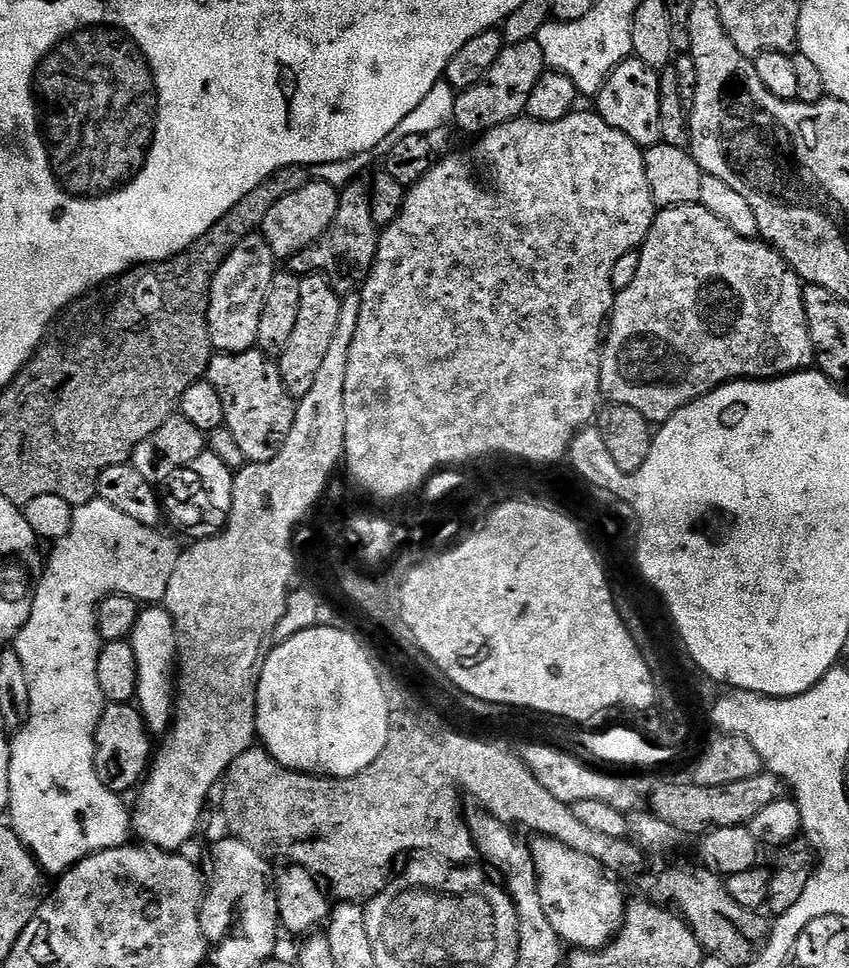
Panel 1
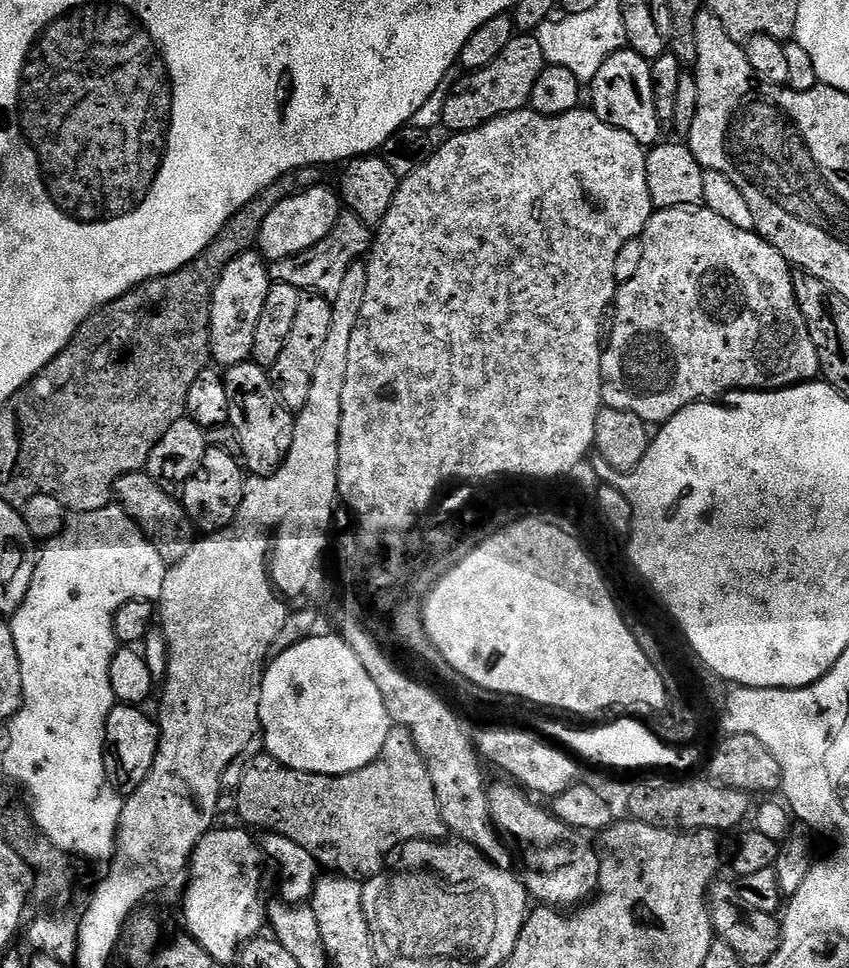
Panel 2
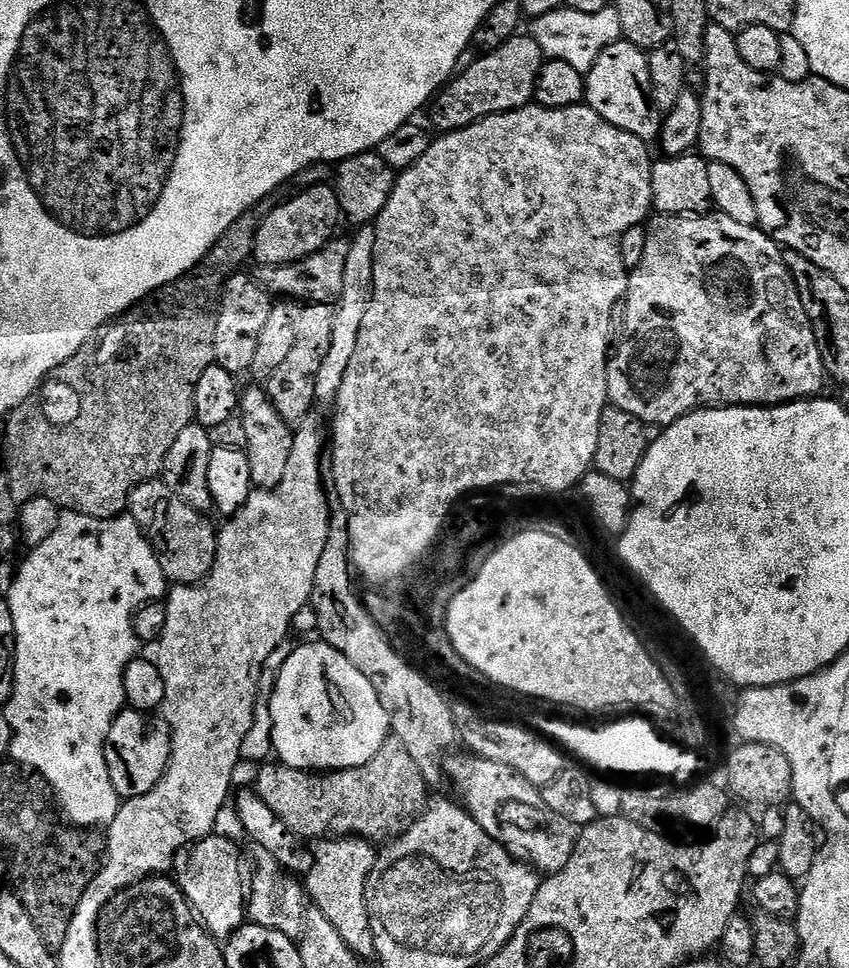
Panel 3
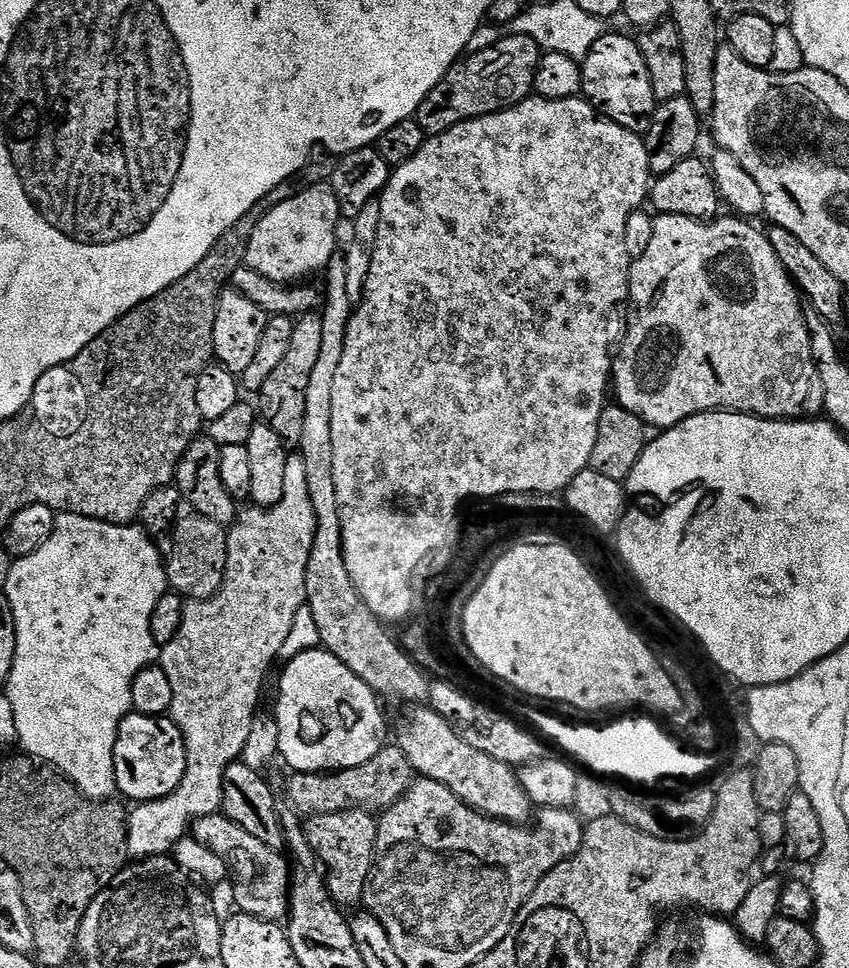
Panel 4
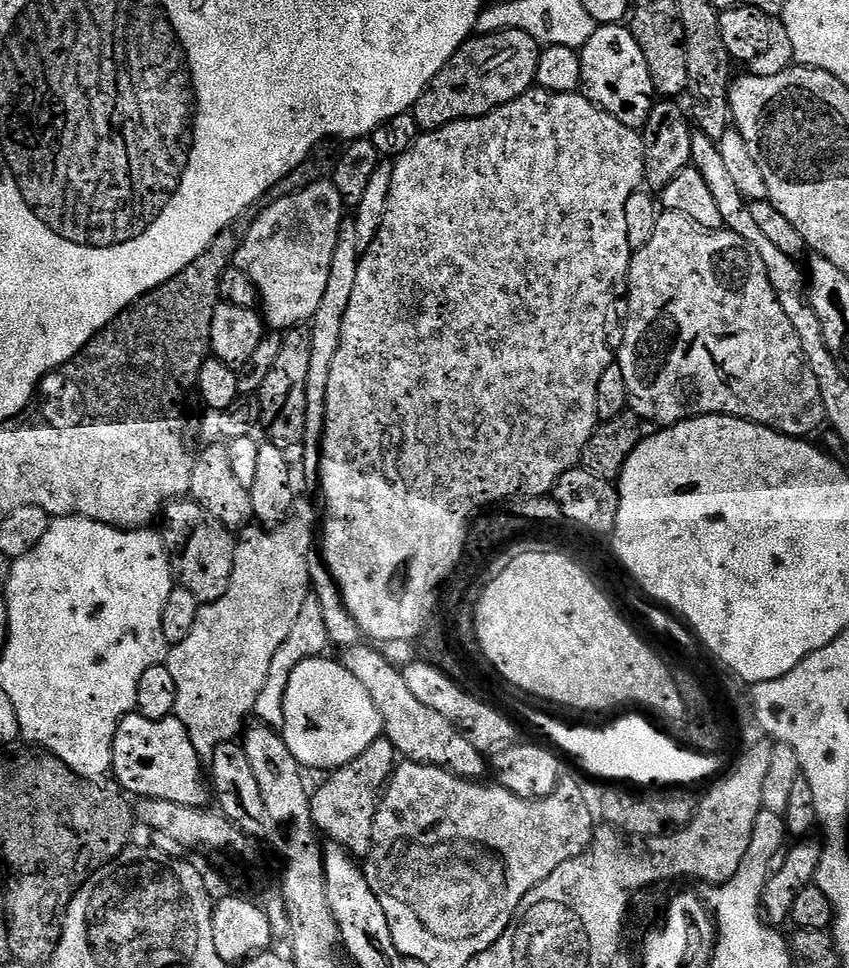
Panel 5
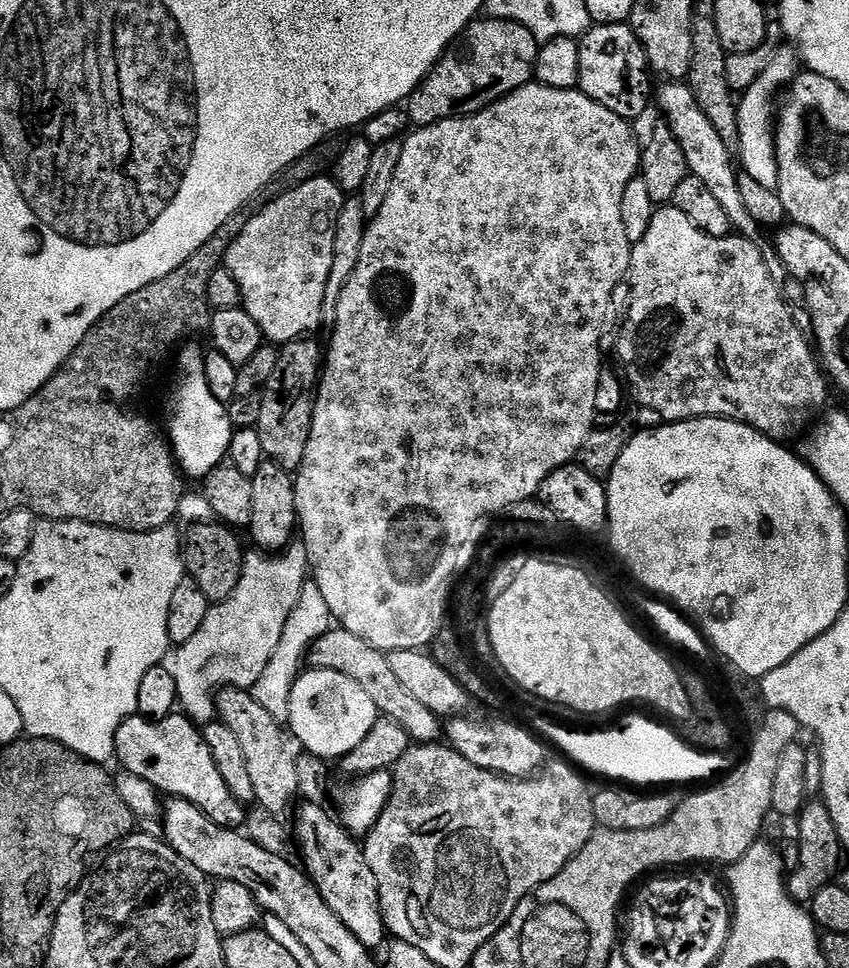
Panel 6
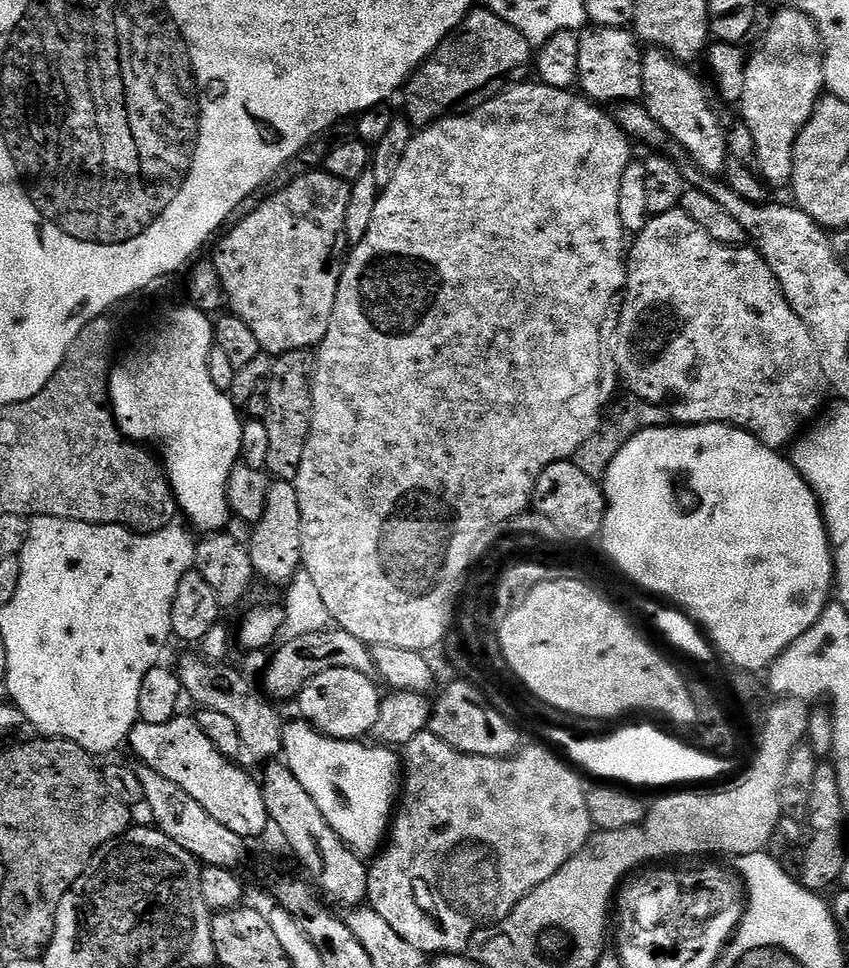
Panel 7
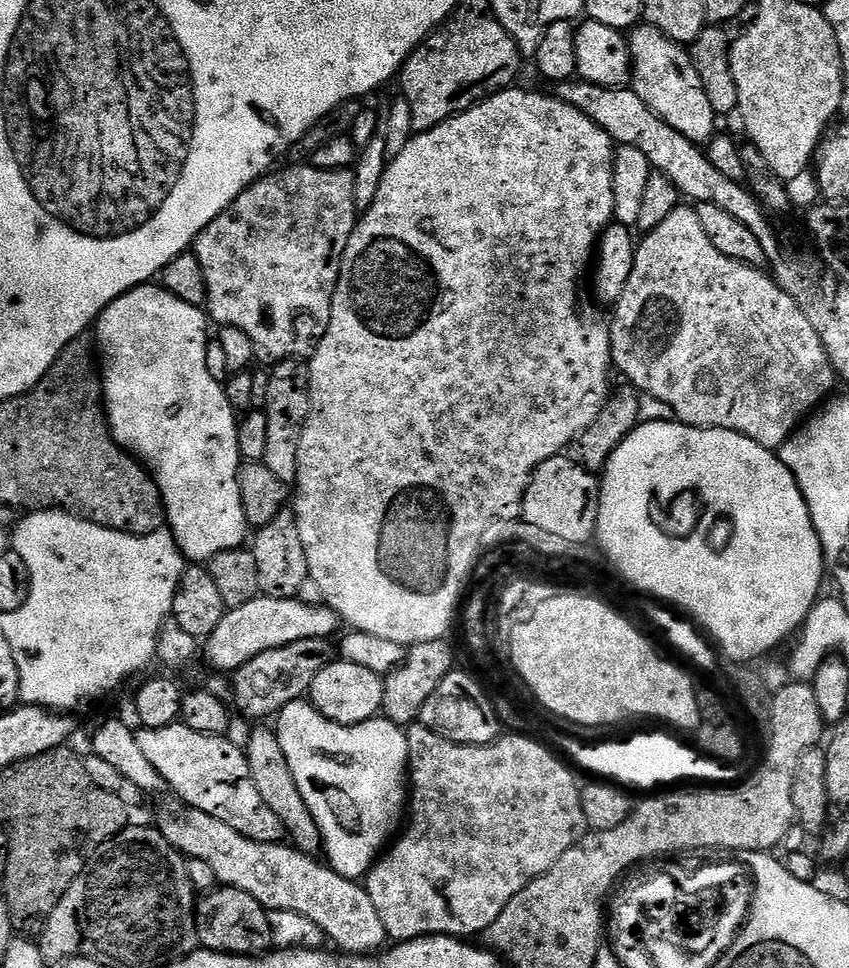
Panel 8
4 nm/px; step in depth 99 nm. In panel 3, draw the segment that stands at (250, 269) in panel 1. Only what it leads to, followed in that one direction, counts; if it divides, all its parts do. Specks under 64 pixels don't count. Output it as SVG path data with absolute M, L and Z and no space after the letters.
M241 270L226 282L220 295L220 308L216 312L214 326L214 358L215 364L222 370L233 374L247 373L254 362L258 337L262 334L266 321L270 318L270 310L274 307L273 297L247 271Z

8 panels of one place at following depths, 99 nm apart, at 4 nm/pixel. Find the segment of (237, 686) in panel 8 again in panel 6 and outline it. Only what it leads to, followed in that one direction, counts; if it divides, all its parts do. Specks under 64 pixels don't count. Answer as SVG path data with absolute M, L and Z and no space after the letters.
M332 626L328 632L322 634L317 641L309 646L306 664L309 669L334 670L338 674L346 674L350 678L354 678L354 682L358 682L358 686L362 686L362 690L366 690L366 694L370 694L370 702L374 702L377 713L381 717L398 722L398 726L406 729L413 741L436 742L441 739L441 717L436 716L430 710L426 710L426 706L422 706L422 702L418 702L418 698L414 698L414 694L410 694L404 689L402 682L398 682L394 670L390 670L390 662L385 653L379 652L374 646L370 646L370 642L362 642L362 638L358 638L355 634L350 634L350 630Z

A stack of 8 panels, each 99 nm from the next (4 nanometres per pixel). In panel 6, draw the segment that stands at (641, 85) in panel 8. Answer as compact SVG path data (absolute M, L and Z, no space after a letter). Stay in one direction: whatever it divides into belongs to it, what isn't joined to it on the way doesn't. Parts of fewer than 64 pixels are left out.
M664 82L661 85L655 93L654 100L657 105L660 103L660 112L664 115L661 116L663 123L667 124L674 138L678 138L678 146L682 146L682 154L686 154L690 175L699 178L714 193L714 199L726 209L732 227L739 235L745 236L748 240L759 241L762 229L758 222L754 222L753 216L746 211L746 205L742 202L733 153L726 146L726 142L722 142L718 130L714 130L710 118L702 114L702 106L698 106L687 83Z

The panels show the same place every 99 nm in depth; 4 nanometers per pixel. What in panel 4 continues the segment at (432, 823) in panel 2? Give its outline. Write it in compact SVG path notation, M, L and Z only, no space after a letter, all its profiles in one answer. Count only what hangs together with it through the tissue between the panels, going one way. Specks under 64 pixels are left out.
M399 746L381 748L370 762L362 762L357 768L342 768L339 772L298 772L289 775L288 800L297 813L305 817L321 816L326 812L346 812L349 808L383 810L388 808L413 782L412 763Z

